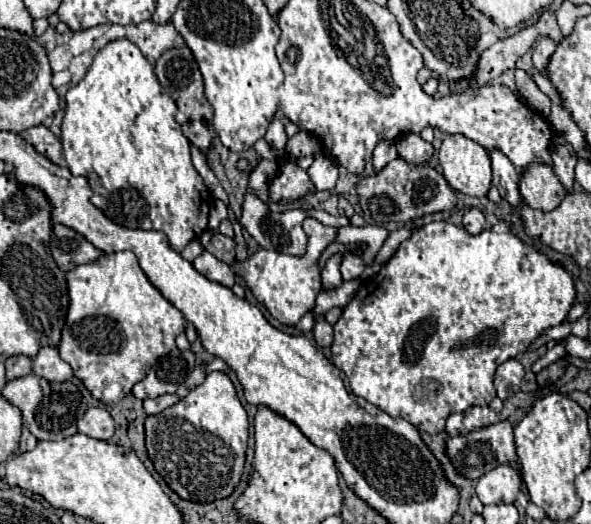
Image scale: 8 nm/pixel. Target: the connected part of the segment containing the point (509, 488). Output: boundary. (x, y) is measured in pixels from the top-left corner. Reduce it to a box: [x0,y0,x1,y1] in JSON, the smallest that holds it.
[476,465,520,505]

